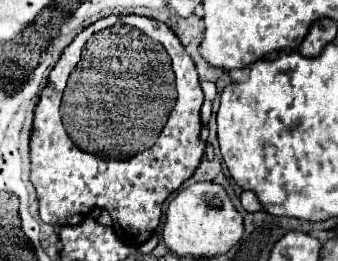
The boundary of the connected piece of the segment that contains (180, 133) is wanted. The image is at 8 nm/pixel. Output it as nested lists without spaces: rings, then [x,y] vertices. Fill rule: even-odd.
[[[106,16],[82,30],[64,50],[64,56],[56,64],[54,72],[50,72],[48,84],[34,108],[30,134],[30,182],[36,188],[40,218],[52,226],[76,226],[90,214],[92,208],[106,208],[114,220],[114,232],[124,244],[144,244],[160,224],[162,202],[194,174],[202,160],[206,148],[200,140],[202,102],[204,94],[194,60],[186,54],[178,36],[164,22],[144,16]],[[118,22],[122,22],[122,26],[138,26],[142,34],[150,34],[154,42],[162,42],[162,46],[166,46],[170,66],[174,66],[178,102],[174,102],[174,114],[170,114],[170,122],[166,122],[166,130],[162,130],[162,138],[158,138],[158,146],[154,146],[154,150],[142,150],[146,154],[134,154],[130,162],[98,162],[98,154],[86,154],[78,142],[70,142],[70,138],[66,138],[62,116],[58,116],[58,98],[62,98],[62,86],[66,86],[66,78],[70,78],[70,70],[74,70],[74,62],[78,62],[78,54],[82,54],[86,38],[90,38],[94,30],[102,30],[102,26],[118,26]]]

